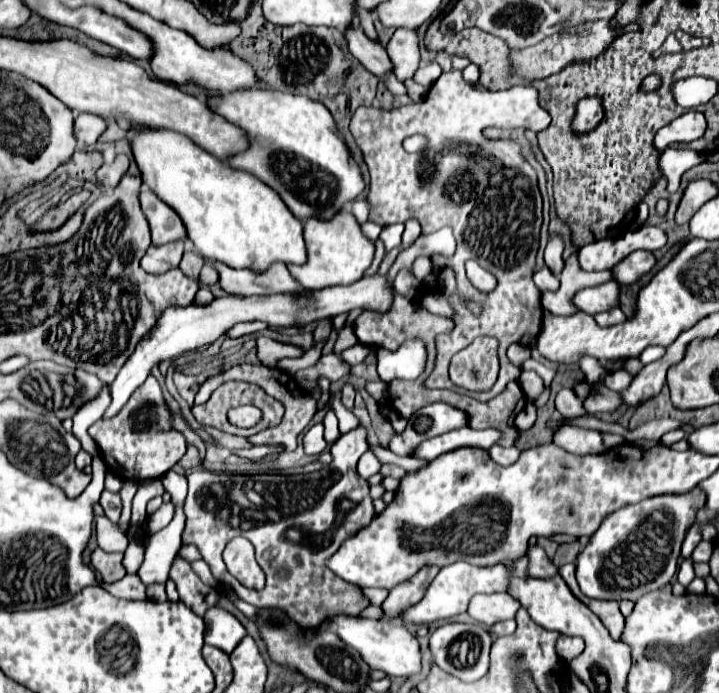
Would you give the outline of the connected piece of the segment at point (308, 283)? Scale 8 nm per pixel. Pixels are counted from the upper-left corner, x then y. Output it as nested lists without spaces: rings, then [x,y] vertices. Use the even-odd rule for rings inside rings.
[[[339,212],[333,220],[321,222],[317,218],[309,218],[305,224],[305,244],[309,260],[303,266],[289,266],[291,276],[301,282],[301,286],[309,290],[319,290],[331,286],[335,282],[357,282],[363,278],[365,270],[373,262],[375,244],[361,232],[359,222],[351,212]]]

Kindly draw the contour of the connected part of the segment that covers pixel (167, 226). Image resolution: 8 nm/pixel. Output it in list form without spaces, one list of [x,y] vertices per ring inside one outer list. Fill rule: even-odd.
[[[147,186],[141,188],[139,200],[141,200],[143,214],[147,216],[149,226],[151,226],[153,244],[165,244],[171,240],[187,238],[185,226],[181,218],[177,216],[177,212],[171,210],[163,200],[159,200]]]

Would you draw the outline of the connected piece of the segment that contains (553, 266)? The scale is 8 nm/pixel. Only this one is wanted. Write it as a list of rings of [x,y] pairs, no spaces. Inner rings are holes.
[[[549,236],[545,248],[545,264],[555,276],[559,276],[563,270],[563,250],[565,250],[565,242],[559,236]]]

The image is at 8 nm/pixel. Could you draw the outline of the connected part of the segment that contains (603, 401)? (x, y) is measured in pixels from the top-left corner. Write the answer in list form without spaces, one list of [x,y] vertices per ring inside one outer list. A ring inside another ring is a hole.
[[[603,384],[595,386],[593,392],[585,398],[585,410],[587,414],[597,414],[597,412],[613,412],[621,406],[621,398],[617,392],[605,388]]]

